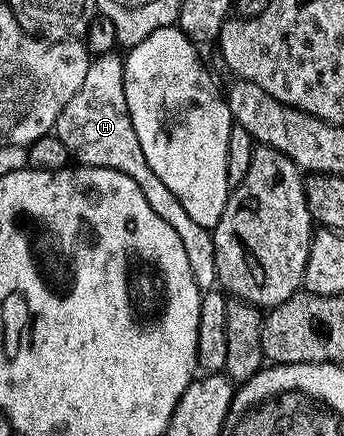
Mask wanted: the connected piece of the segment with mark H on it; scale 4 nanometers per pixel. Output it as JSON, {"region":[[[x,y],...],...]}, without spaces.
{"region":[[[117,52],[99,53],[91,60],[88,75],[84,75],[84,83],[80,83],[80,91],[68,99],[68,103],[60,111],[52,130],[54,136],[68,147],[71,158],[78,165],[91,165],[101,169],[120,171],[128,175],[144,191],[144,199],[148,199],[148,207],[180,235],[180,243],[188,254],[188,267],[192,270],[192,279],[196,279],[196,287],[200,291],[215,288],[218,285],[216,275],[216,251],[214,250],[214,234],[211,230],[200,227],[192,215],[180,207],[180,199],[164,187],[160,175],[148,167],[148,159],[144,159],[144,150],[140,147],[140,139],[136,139],[136,127],[132,127],[132,119],[128,111],[128,99],[124,99],[124,61]]]}

